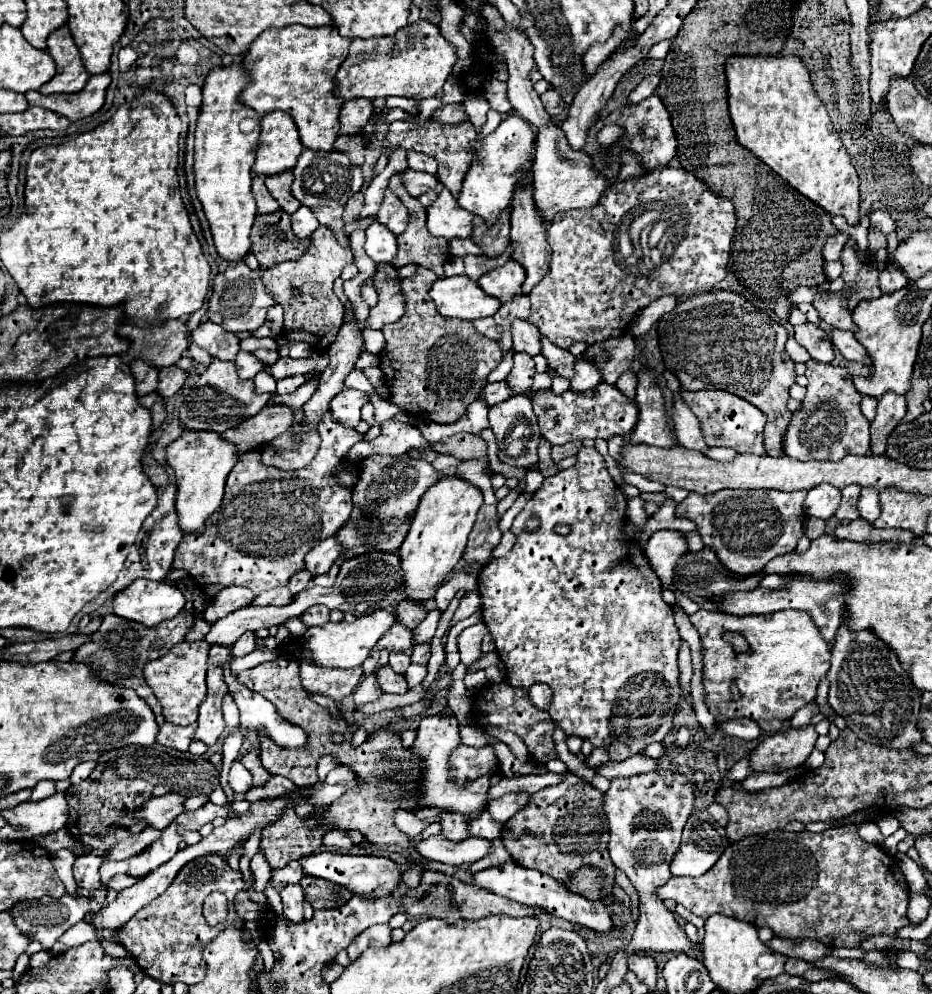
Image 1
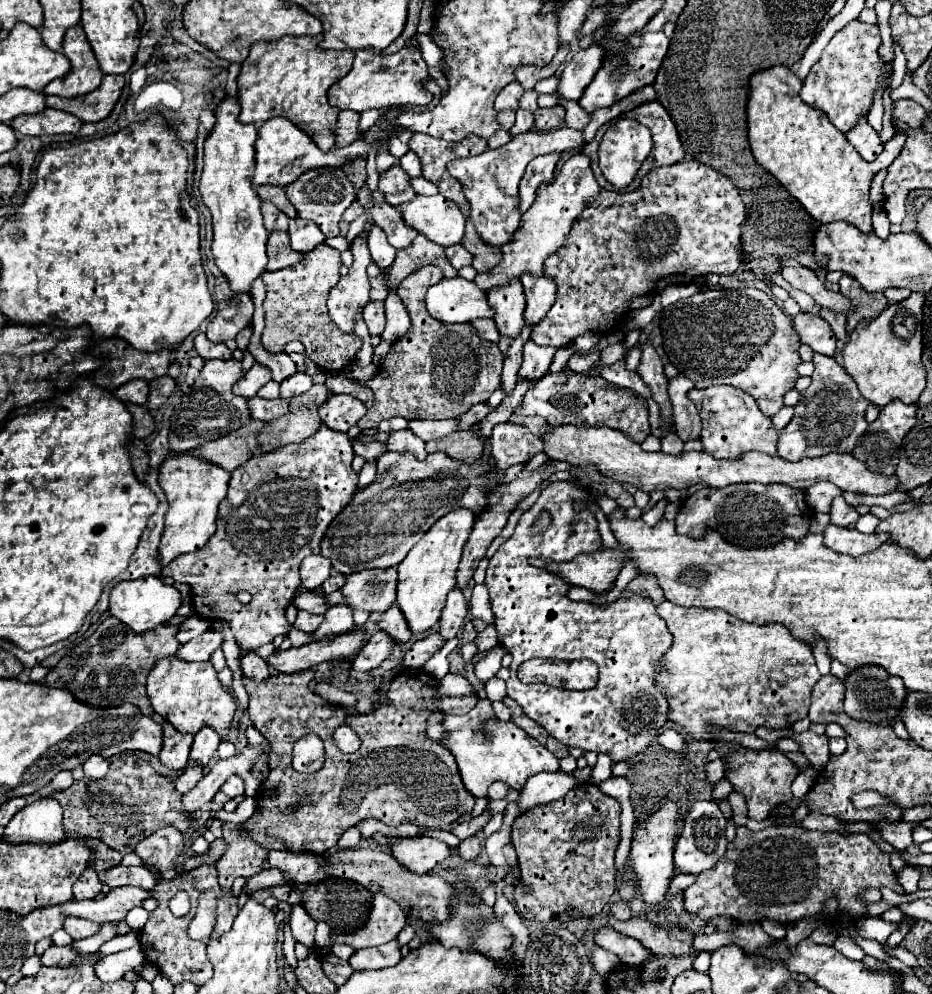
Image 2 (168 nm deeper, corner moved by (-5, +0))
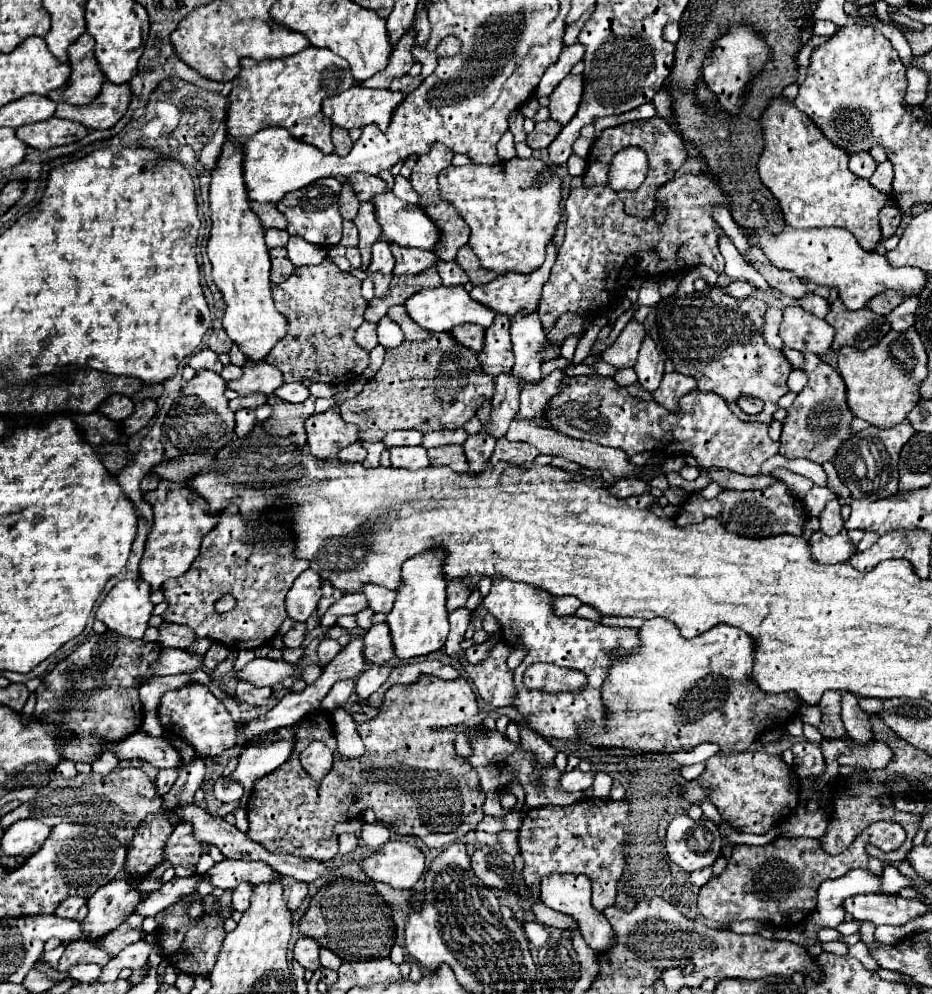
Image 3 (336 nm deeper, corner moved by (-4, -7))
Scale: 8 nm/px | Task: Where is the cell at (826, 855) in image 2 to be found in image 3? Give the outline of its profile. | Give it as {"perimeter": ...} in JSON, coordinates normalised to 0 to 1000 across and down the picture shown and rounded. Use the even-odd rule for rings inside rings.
{"perimeter":[[[943,826],[932,831],[928,837],[922,839],[922,843],[907,853],[902,859],[894,861],[889,857],[883,855],[881,847],[874,843],[834,843],[832,847],[825,847],[821,851],[799,851],[799,849],[791,849],[786,851],[784,863],[778,871],[778,875],[771,881],[765,881],[756,891],[750,893],[748,899],[748,915],[754,924],[765,926],[769,930],[782,930],[786,926],[817,926],[823,930],[829,930],[832,934],[853,934],[855,930],[859,930],[877,911],[877,893],[881,887],[889,885],[889,883],[900,883],[907,881],[911,875],[920,875],[926,873],[939,881],[945,881],[947,873],[952,871],[952,867],[945,867],[937,861],[932,861],[928,857],[928,849],[935,849],[948,857],[955,857],[964,854],[971,846],[972,838],[970,834],[961,827]]]}

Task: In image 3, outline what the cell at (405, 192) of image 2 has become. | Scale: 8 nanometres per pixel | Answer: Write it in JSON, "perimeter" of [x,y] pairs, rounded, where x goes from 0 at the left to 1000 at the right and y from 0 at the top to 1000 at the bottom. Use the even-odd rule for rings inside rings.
{"perimeter":[[[381,175],[381,177],[372,179],[372,181],[379,185],[379,189],[381,189],[387,203],[400,203],[402,197],[415,193],[415,183],[411,179],[407,179],[407,177]]]}

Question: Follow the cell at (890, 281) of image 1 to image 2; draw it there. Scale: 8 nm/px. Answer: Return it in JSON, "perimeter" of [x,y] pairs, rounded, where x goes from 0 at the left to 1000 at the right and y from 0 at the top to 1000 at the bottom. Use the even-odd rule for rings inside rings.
{"perimeter":[[[951,291],[951,293],[948,293],[948,297],[951,297],[951,301],[953,301],[955,307],[974,301],[976,295],[979,295],[979,293],[974,293],[974,291]]]}

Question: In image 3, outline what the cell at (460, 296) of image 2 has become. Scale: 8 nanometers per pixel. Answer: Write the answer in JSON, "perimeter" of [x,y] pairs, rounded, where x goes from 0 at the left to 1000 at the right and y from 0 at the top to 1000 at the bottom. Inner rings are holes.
{"perimeter":[[[475,288],[475,290],[458,290],[458,292],[450,292],[447,296],[443,296],[437,304],[437,316],[456,332],[462,334],[484,334],[488,328],[505,324],[505,326],[514,326],[518,330],[525,330],[531,314],[525,312],[523,308],[514,306],[512,302],[508,302],[503,298],[503,294],[497,288]]]}

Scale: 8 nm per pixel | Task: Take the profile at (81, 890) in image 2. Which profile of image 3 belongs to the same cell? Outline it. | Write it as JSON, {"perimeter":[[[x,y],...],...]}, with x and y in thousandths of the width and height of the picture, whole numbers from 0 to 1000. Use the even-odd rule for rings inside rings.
{"perimeter":[[[74,901],[74,903],[70,903],[63,909],[63,913],[59,915],[59,920],[68,922],[68,924],[80,924],[83,918],[85,918],[85,913],[91,911],[91,909],[93,909],[93,903],[89,903],[89,901]]]}

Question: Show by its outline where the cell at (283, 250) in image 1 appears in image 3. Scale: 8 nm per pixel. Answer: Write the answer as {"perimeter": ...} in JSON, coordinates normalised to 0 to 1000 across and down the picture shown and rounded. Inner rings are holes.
{"perimeter":[[[293,249],[289,252],[291,256],[291,284],[299,286],[306,280],[310,280],[310,276],[317,272],[317,268],[312,266],[312,262],[308,260],[308,252],[306,249]]]}

